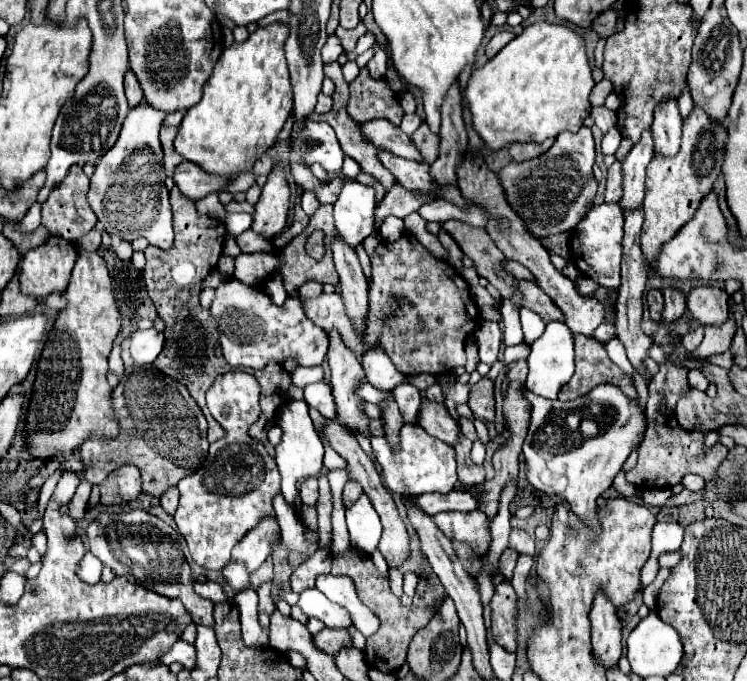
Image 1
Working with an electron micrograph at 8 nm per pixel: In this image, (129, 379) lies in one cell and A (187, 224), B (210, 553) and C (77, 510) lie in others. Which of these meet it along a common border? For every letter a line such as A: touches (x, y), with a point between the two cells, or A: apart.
A: touches (190, 394)
B: touches (198, 469)
C: touches (87, 481)

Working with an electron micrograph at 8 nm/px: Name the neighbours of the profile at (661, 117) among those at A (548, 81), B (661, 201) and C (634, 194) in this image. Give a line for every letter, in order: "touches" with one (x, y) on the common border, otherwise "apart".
A: apart
B: touches (679, 145)
C: touches (652, 142)

